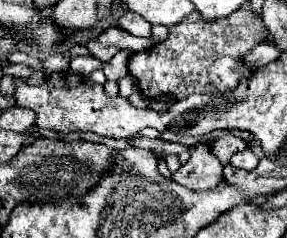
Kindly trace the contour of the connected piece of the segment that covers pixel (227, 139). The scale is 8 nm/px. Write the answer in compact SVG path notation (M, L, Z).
M227 131L227 133L223 133L217 141L213 141L211 145L213 145L213 153L219 157L219 161L221 161L223 165L227 165L227 163L229 163L229 157L231 157L233 153L243 151L243 149L247 147L247 141L243 141L243 139L237 137L235 133Z

